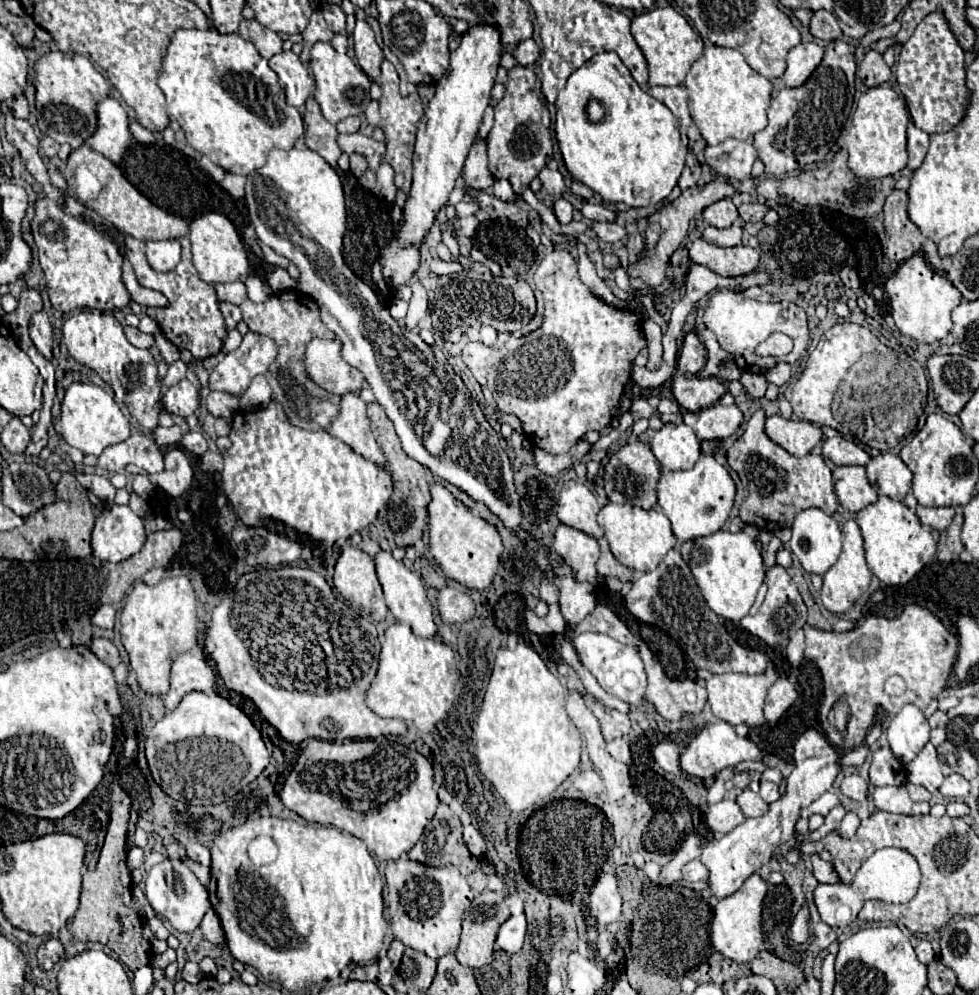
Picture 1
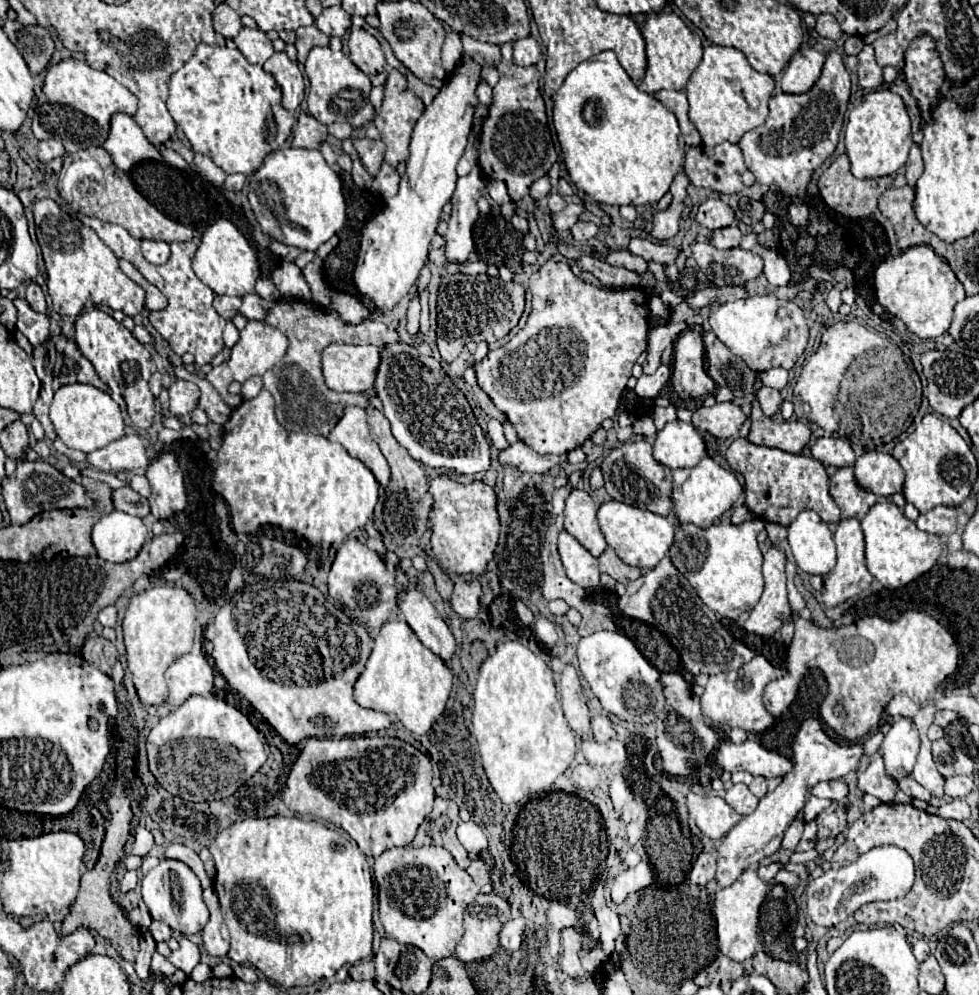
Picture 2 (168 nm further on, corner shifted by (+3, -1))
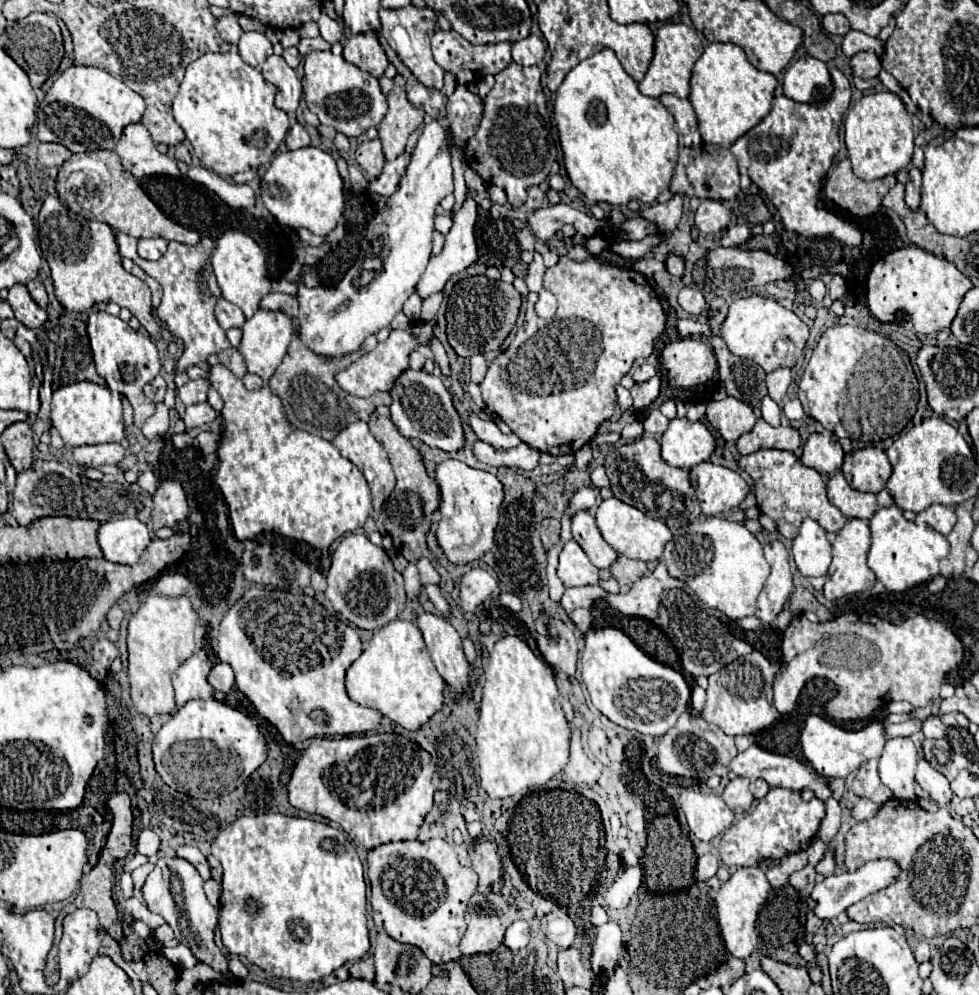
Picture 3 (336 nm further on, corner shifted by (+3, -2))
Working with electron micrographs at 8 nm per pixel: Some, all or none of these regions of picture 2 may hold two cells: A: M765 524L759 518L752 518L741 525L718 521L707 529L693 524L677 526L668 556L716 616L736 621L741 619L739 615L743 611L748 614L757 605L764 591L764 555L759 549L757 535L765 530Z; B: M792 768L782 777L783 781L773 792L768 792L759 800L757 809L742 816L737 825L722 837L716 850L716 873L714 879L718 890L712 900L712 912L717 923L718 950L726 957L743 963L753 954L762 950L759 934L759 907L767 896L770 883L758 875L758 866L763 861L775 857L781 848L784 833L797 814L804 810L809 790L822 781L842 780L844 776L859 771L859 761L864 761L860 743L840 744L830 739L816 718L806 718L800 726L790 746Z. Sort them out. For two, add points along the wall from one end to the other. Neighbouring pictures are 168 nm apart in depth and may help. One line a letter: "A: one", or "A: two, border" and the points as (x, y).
A: one
B: two, border (756, 869), (754, 867), (747, 868), (731, 884), (719, 888)

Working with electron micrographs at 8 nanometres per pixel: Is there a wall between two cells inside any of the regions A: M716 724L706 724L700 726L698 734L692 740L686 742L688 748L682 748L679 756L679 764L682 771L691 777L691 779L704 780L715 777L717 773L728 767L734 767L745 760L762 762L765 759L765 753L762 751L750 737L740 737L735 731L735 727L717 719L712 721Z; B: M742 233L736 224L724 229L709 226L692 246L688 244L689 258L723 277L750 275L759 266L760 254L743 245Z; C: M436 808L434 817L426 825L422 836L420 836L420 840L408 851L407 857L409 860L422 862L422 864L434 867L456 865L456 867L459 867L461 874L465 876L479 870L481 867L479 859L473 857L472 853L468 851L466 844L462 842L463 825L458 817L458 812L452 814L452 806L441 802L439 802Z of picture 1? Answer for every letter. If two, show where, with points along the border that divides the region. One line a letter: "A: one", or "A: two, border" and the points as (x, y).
A: one
B: two, border (698, 235), (715, 245), (742, 245)
C: one

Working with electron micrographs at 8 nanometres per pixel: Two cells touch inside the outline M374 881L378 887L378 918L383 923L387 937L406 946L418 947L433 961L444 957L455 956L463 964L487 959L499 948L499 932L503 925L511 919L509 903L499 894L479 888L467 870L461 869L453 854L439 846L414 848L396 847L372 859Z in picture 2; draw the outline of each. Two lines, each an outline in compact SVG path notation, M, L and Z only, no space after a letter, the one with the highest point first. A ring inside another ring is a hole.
M439 846L414 848L396 847L372 859L374 881L378 887L378 918L383 923L387 937L406 946L418 947L433 961L454 956L455 949L464 933L464 914L468 904L482 890L476 885L467 870L461 869L453 854Z
M481 890L471 904L468 904L464 914L464 933L455 949L454 956L463 961L463 964L487 959L499 948L499 932L503 925L511 919L512 912L509 911L509 903L499 897L499 894Z

